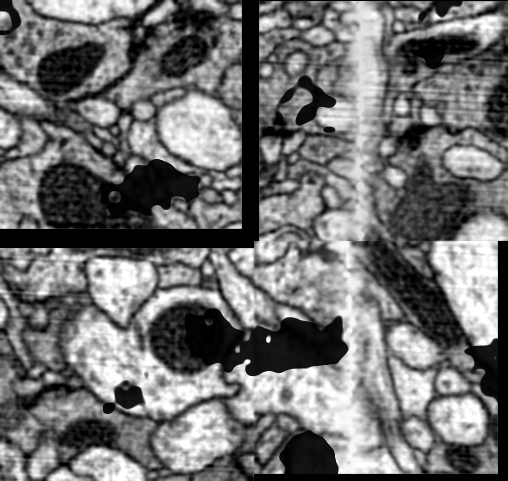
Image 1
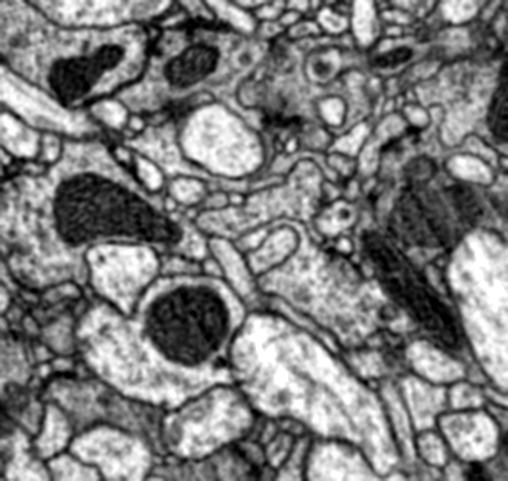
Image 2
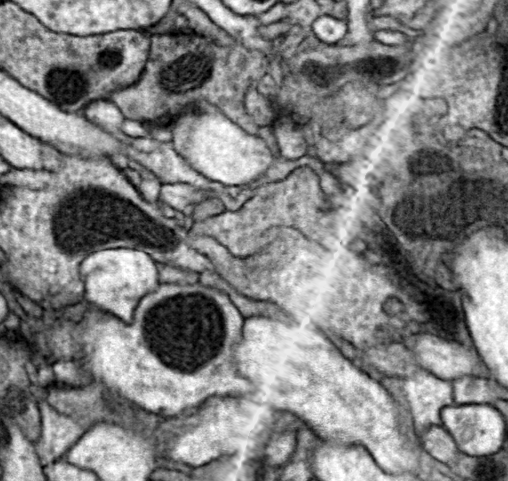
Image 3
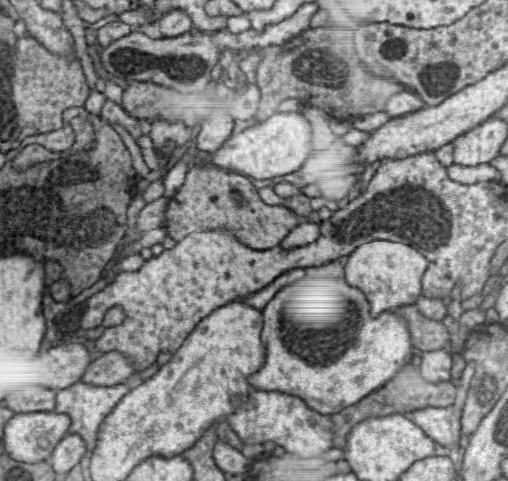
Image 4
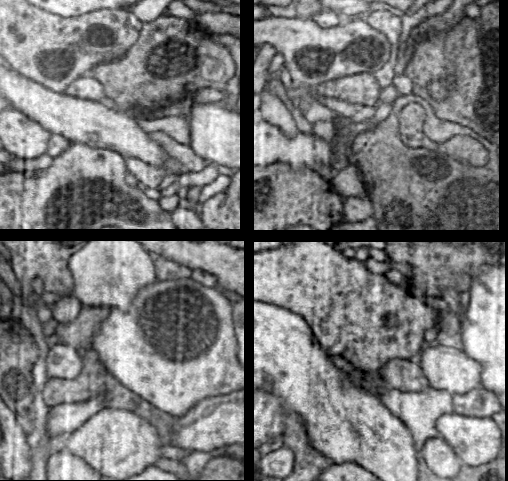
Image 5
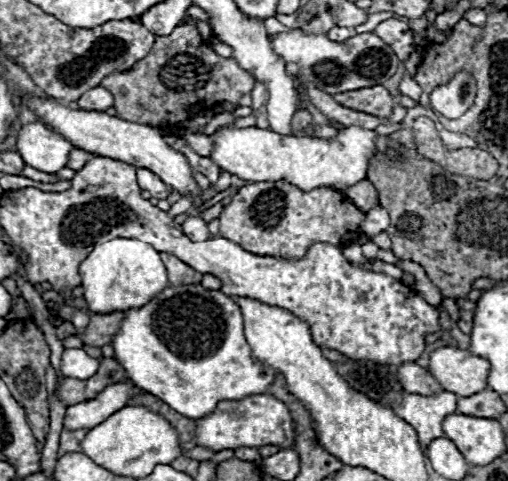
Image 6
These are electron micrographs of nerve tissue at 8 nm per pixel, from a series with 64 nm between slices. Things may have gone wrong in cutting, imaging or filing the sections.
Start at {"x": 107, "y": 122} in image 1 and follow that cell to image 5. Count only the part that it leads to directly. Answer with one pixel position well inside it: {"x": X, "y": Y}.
{"x": 86, "y": 88}

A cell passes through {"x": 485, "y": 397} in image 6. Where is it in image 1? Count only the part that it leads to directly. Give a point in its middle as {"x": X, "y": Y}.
{"x": 449, "y": 382}

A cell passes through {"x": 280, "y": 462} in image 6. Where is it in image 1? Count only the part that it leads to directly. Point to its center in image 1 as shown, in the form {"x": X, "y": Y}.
{"x": 270, "y": 443}

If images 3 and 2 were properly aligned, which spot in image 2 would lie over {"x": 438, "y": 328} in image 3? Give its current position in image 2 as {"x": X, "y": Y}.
{"x": 435, "y": 335}

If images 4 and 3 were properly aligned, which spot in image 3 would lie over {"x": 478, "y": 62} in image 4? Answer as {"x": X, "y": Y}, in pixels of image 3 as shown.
{"x": 26, "y": 69}

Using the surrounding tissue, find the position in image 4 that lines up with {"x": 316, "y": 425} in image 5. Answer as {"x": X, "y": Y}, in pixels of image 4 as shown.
{"x": 188, "y": 424}

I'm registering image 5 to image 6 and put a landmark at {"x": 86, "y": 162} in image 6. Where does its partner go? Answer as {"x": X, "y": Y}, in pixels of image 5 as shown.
{"x": 72, "y": 150}

